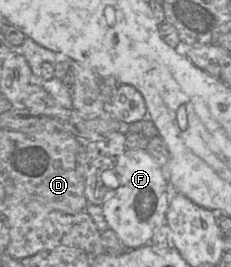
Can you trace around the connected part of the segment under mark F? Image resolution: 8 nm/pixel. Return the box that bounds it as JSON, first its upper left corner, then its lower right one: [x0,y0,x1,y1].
[102,149,169,250]

